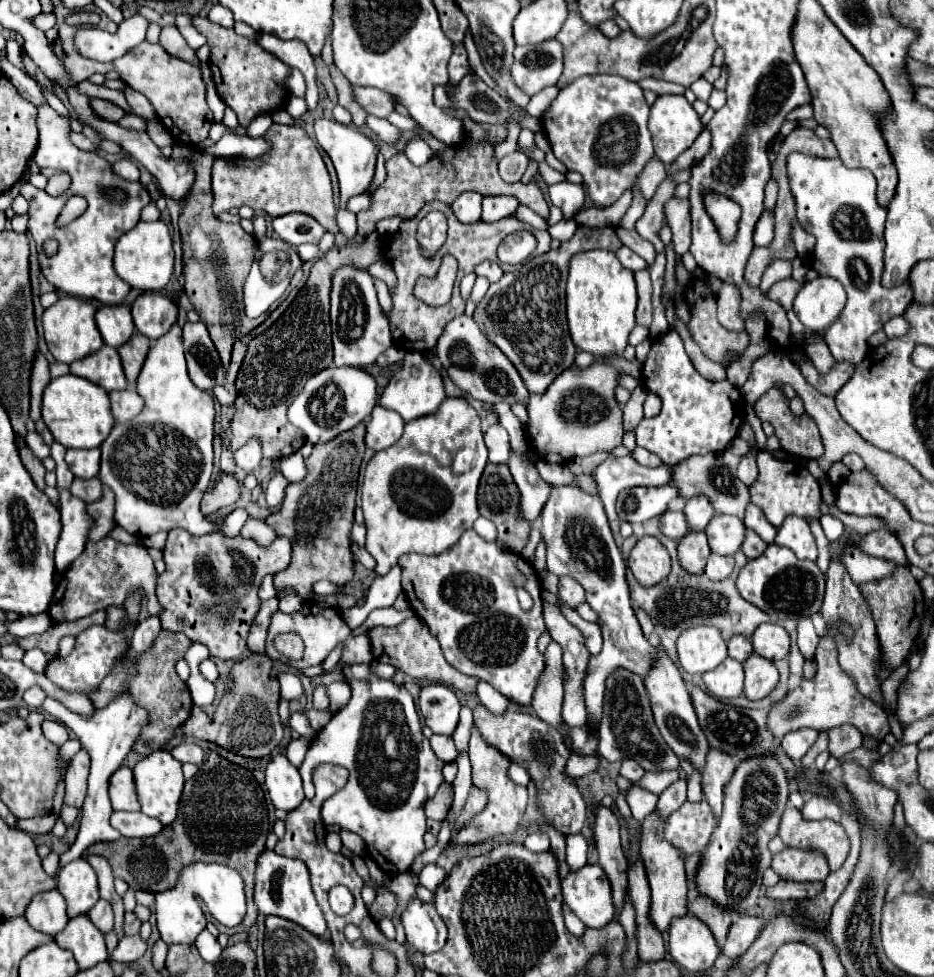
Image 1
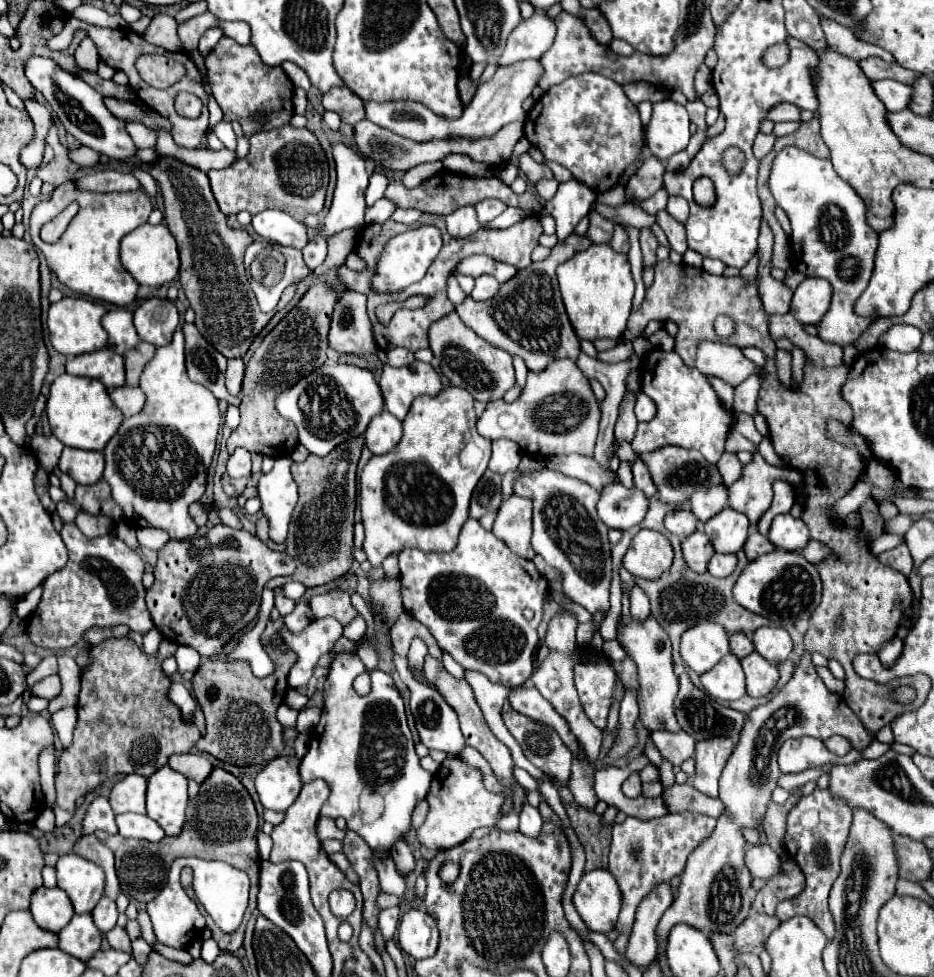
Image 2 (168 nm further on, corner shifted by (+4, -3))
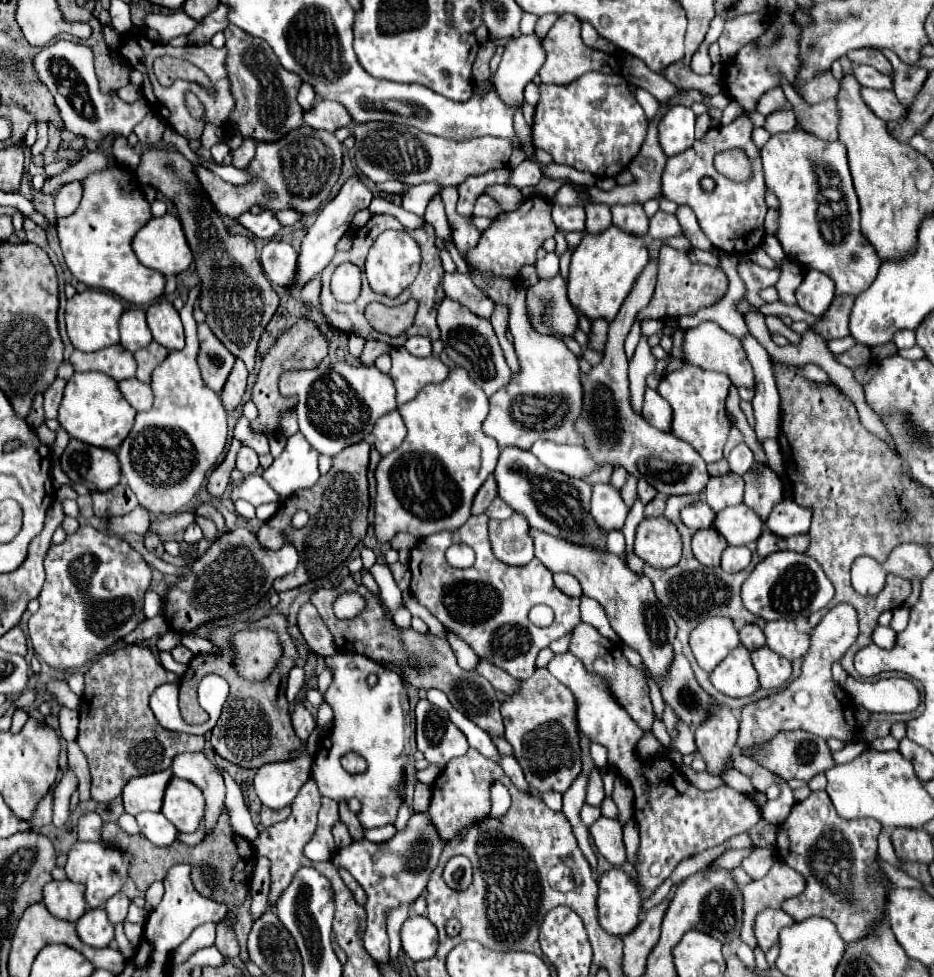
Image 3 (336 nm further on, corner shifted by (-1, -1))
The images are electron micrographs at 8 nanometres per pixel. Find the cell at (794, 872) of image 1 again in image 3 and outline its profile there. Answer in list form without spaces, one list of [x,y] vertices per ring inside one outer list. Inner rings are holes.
[[[768,847],[768,849],[756,849],[750,857],[746,857],[742,861],[742,869],[752,877],[752,879],[762,879],[770,867],[776,863],[778,855],[776,855],[776,849],[774,847]]]

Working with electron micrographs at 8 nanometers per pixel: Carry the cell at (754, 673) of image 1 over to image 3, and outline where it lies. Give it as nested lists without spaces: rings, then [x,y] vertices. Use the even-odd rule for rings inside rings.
[[[760,647],[760,649],[752,651],[752,665],[758,671],[762,689],[782,687],[792,673],[792,663],[784,657],[778,657],[768,647]]]

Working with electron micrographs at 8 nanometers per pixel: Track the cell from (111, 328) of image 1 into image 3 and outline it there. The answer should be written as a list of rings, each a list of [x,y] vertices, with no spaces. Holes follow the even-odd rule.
[[[126,309],[120,317],[120,345],[132,353],[152,341],[142,309]]]

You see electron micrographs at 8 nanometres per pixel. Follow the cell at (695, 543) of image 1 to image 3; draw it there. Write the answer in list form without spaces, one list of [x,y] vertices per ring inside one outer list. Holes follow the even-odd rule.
[[[700,529],[692,535],[692,551],[694,557],[706,565],[706,567],[718,567],[720,565],[720,555],[726,549],[726,539],[718,535],[718,531],[712,529]]]

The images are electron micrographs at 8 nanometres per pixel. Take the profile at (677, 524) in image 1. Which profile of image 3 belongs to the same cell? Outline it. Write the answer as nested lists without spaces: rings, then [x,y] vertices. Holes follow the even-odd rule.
[[[696,501],[696,503],[688,505],[688,507],[684,507],[682,513],[680,513],[682,523],[684,523],[688,529],[692,529],[692,531],[712,527],[714,517],[716,517],[716,513],[714,513],[704,501]]]

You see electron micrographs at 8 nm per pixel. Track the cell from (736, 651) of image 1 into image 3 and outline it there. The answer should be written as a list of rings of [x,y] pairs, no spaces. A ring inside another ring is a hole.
[[[744,625],[740,629],[740,641],[748,651],[754,651],[764,645],[764,633],[758,625]]]

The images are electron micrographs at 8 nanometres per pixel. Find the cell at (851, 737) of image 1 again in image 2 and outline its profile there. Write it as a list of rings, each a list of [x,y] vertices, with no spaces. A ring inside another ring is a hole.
[[[835,735],[835,737],[829,737],[829,739],[825,741],[825,747],[827,747],[831,753],[835,753],[835,755],[845,755],[845,753],[851,749],[851,743],[845,741],[843,737]]]

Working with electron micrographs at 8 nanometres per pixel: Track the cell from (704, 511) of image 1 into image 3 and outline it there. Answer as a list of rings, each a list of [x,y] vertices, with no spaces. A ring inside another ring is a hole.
[[[726,473],[720,477],[710,477],[704,489],[704,501],[718,513],[730,505],[742,503],[744,495],[744,479],[734,473]]]

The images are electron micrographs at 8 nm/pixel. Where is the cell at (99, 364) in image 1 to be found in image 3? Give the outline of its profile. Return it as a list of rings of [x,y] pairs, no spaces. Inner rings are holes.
[[[112,345],[102,351],[74,351],[70,357],[74,371],[100,371],[110,375],[116,381],[132,379],[136,373],[134,355],[126,351],[122,345]]]

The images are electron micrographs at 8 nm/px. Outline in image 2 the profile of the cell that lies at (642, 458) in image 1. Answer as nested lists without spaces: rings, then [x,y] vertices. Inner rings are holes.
[[[635,461],[633,463],[633,481],[635,481],[635,487],[639,489],[639,491],[645,491],[645,495],[649,495],[649,499],[657,493],[657,489],[655,489],[655,485],[653,485],[653,481],[651,481],[651,475],[649,475],[649,471],[647,471],[647,467],[645,467],[645,463],[643,461]]]

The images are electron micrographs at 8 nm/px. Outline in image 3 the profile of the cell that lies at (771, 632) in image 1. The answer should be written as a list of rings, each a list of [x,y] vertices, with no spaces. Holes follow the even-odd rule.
[[[768,621],[764,627],[766,645],[784,659],[800,659],[808,651],[808,633],[798,633],[794,621]]]

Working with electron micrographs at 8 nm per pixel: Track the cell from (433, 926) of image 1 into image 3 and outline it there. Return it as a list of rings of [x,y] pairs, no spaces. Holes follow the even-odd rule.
[[[412,915],[402,925],[402,949],[412,961],[430,959],[438,949],[438,929],[426,915]]]

